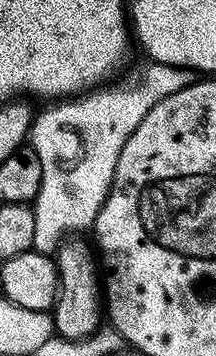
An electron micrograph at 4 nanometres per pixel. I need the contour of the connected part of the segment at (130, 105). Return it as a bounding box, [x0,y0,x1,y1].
[28,62,199,256]

